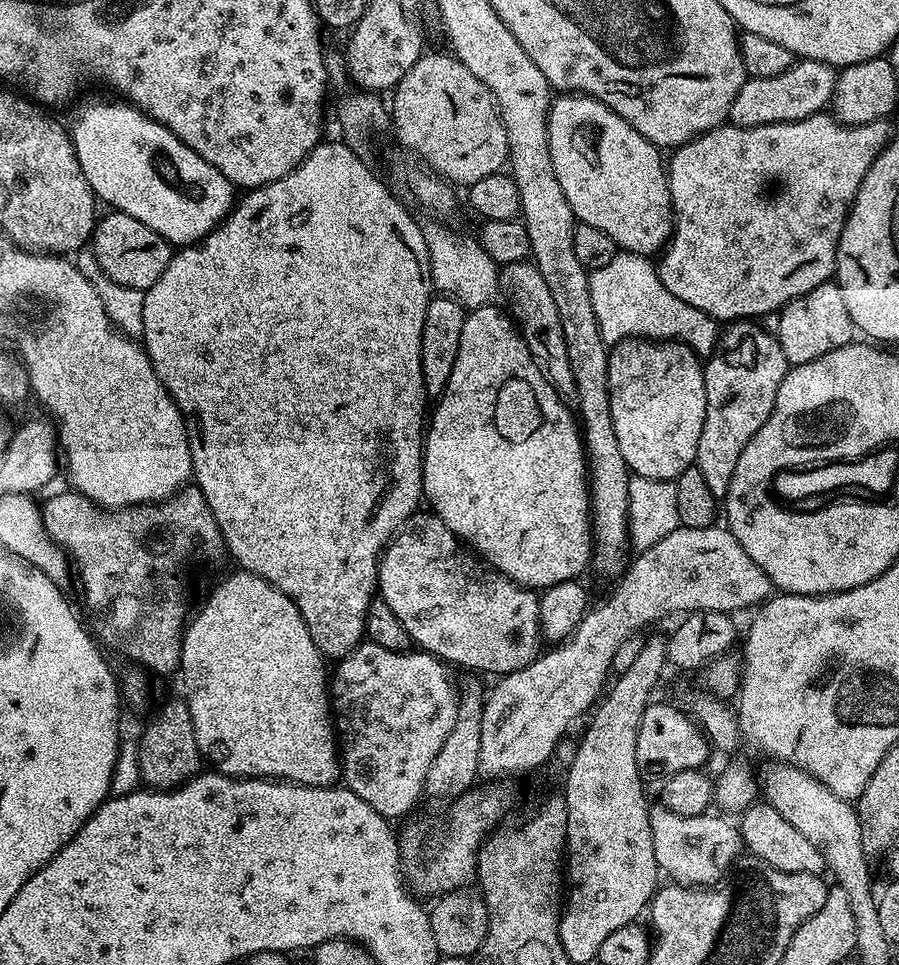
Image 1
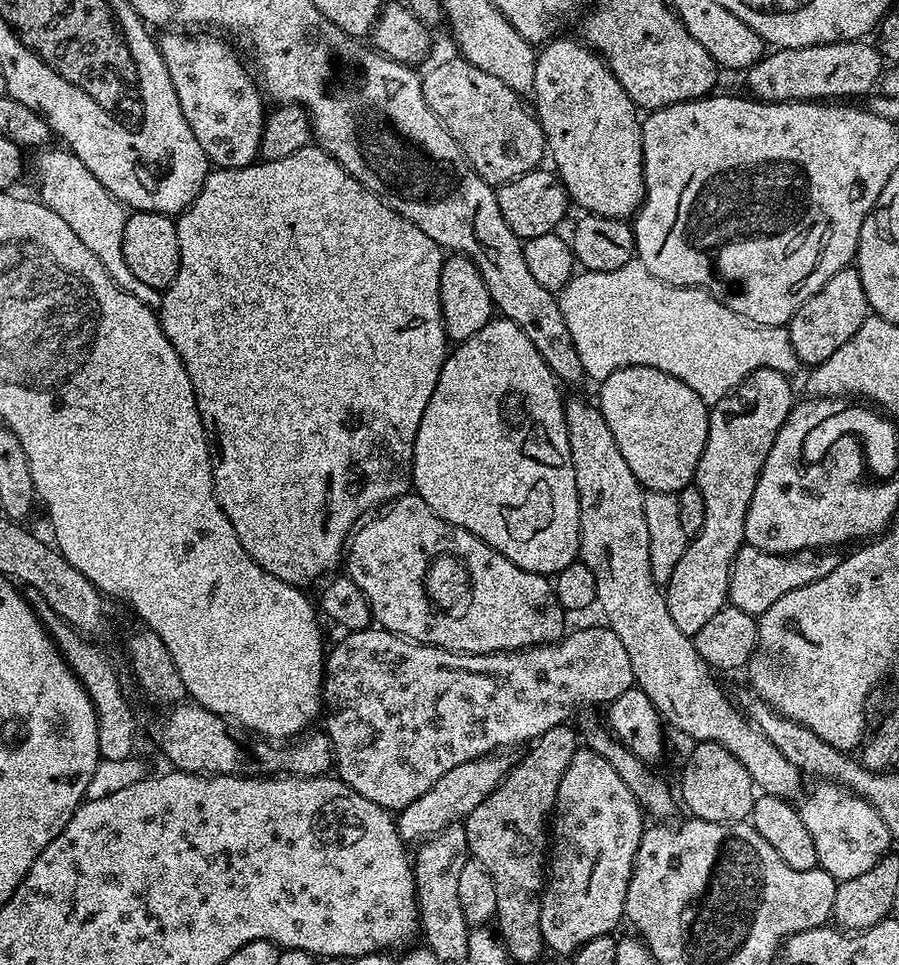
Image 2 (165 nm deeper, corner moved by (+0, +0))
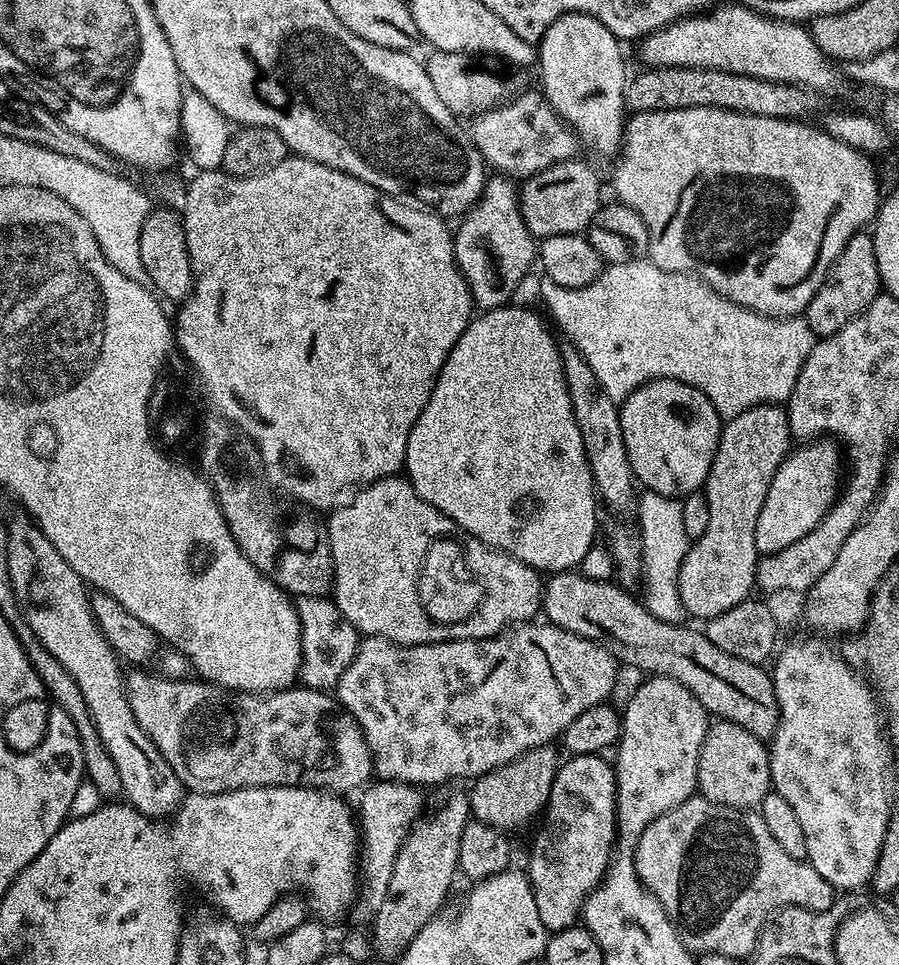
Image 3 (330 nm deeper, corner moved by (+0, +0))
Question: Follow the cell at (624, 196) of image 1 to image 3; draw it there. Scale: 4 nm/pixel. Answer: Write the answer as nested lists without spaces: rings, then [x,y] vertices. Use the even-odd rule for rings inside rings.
[[[571,12],[558,22],[554,22],[546,30],[538,45],[538,69],[540,68],[539,87],[545,100],[560,119],[576,133],[577,137],[592,152],[600,156],[615,157],[624,143],[626,127],[626,75],[624,76],[624,56],[620,53],[621,41],[617,40],[598,18],[587,16],[581,12]]]

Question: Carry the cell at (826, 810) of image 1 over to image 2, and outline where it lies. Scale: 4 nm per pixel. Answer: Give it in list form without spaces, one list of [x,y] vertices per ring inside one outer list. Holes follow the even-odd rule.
[[[580,396],[567,397],[564,400],[564,417],[566,418],[566,434],[570,438],[570,458],[574,466],[574,478],[578,486],[578,502],[580,503],[580,555],[579,559],[590,566],[590,574],[594,574],[596,583],[596,604],[604,611],[607,627],[622,638],[622,646],[626,646],[626,654],[630,658],[632,678],[635,687],[641,688],[650,698],[650,702],[669,725],[673,724],[678,731],[694,738],[693,741],[714,741],[715,744],[728,750],[742,766],[746,767],[753,785],[767,796],[794,798],[800,788],[802,773],[764,734],[753,727],[752,721],[716,685],[713,669],[698,654],[695,643],[678,626],[674,626],[674,618],[670,618],[670,610],[664,601],[661,585],[656,583],[650,570],[650,530],[646,530],[646,510],[644,509],[645,489],[640,487],[638,478],[634,478],[634,470],[626,466],[626,458],[622,458],[622,450],[618,450],[618,442],[614,442],[614,434],[610,434],[610,426],[606,426],[606,418],[602,418],[599,407],[595,403],[587,404]]]

